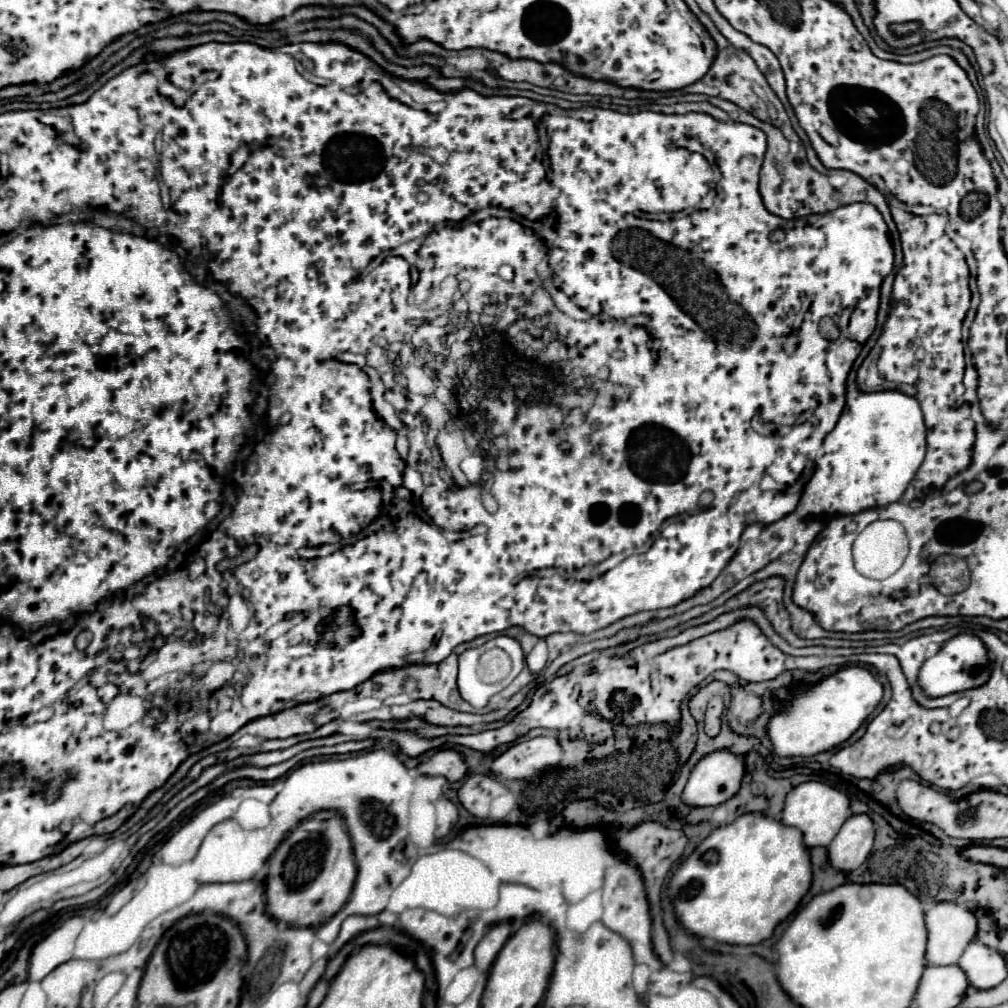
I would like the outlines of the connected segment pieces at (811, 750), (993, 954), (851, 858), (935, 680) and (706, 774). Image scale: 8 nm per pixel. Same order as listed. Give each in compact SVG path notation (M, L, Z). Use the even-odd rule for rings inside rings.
M851 666L823 678L811 688L795 686L791 694L793 698L785 710L781 710L769 722L769 738L775 746L775 754L781 758L815 756L849 740L881 702L883 686L869 670Z
M973 940L965 948L957 966L965 972L969 984L977 990L991 990L1007 978L1007 966L1003 956L977 940Z
M867 814L851 816L829 844L829 864L841 872L857 870L873 848L875 828Z
M957 634L949 638L933 658L925 660L919 672L919 686L927 698L939 698L979 688L991 678L991 672L993 672L993 662L987 656L987 646L983 644L983 640L973 634Z
M729 750L707 754L691 770L689 782L681 794L687 806L719 806L727 802L741 786L745 760Z

